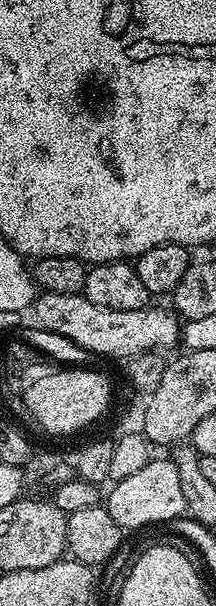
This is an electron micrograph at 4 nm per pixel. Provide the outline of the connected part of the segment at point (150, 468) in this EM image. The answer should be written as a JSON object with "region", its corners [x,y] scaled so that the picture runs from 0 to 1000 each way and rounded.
{"region":[[[704,756],[657,776],[625,777],[593,789],[532,794],[514,804],[519,814],[505,818],[495,814],[491,818],[491,837],[509,855],[546,861],[560,875],[685,871],[699,865],[759,865],[773,858],[815,858],[856,850],[824,769],[792,756]]]}

